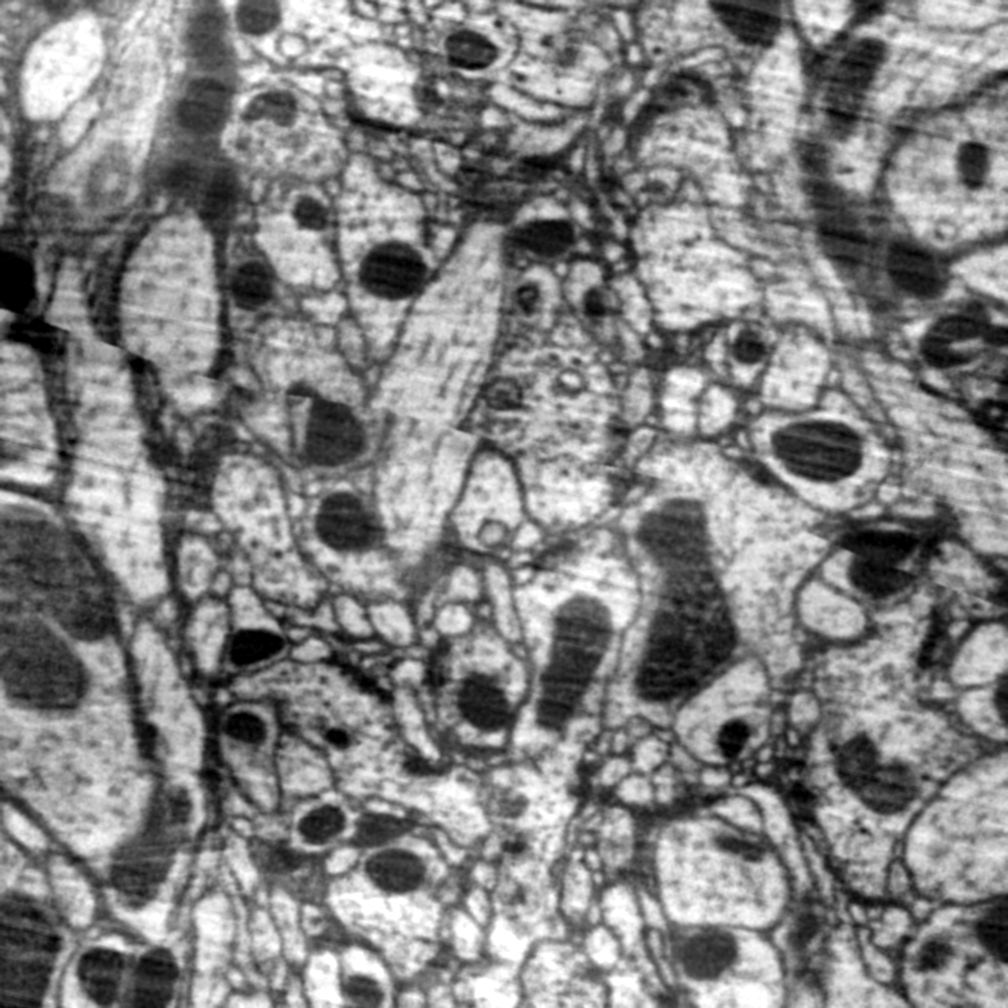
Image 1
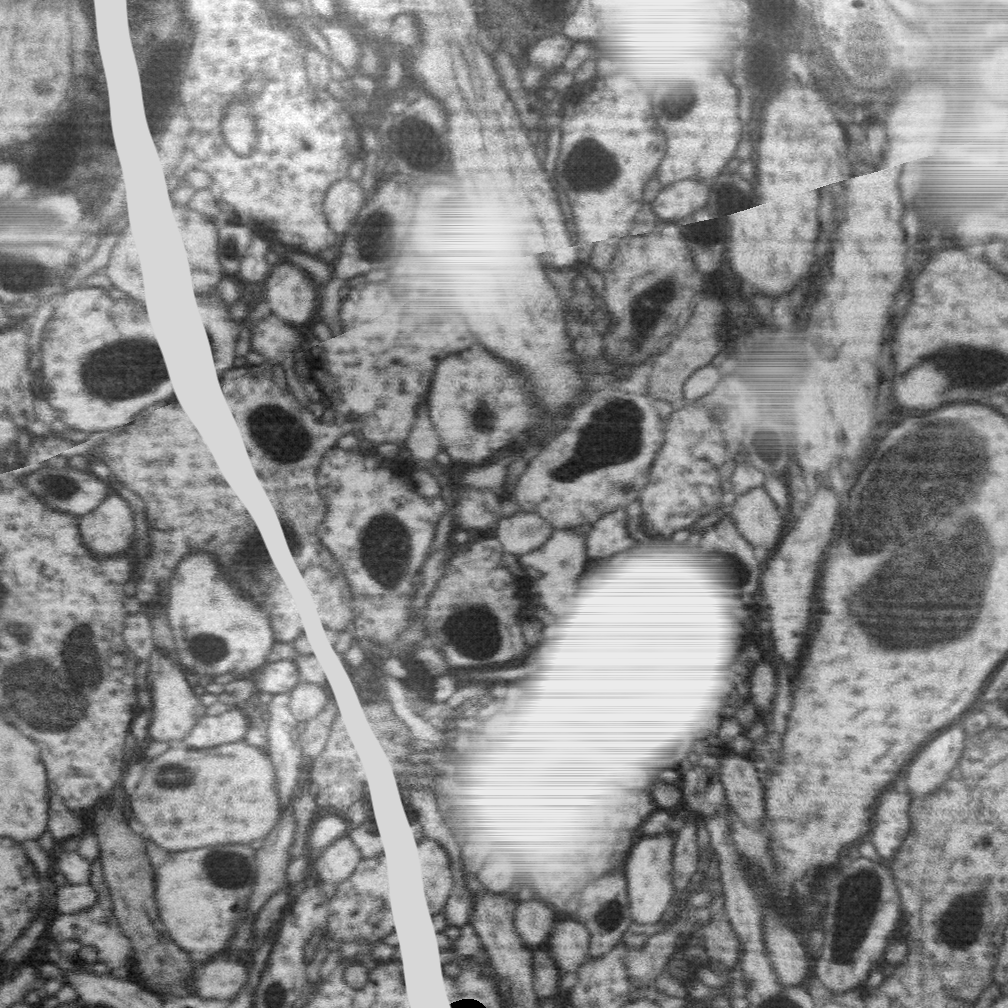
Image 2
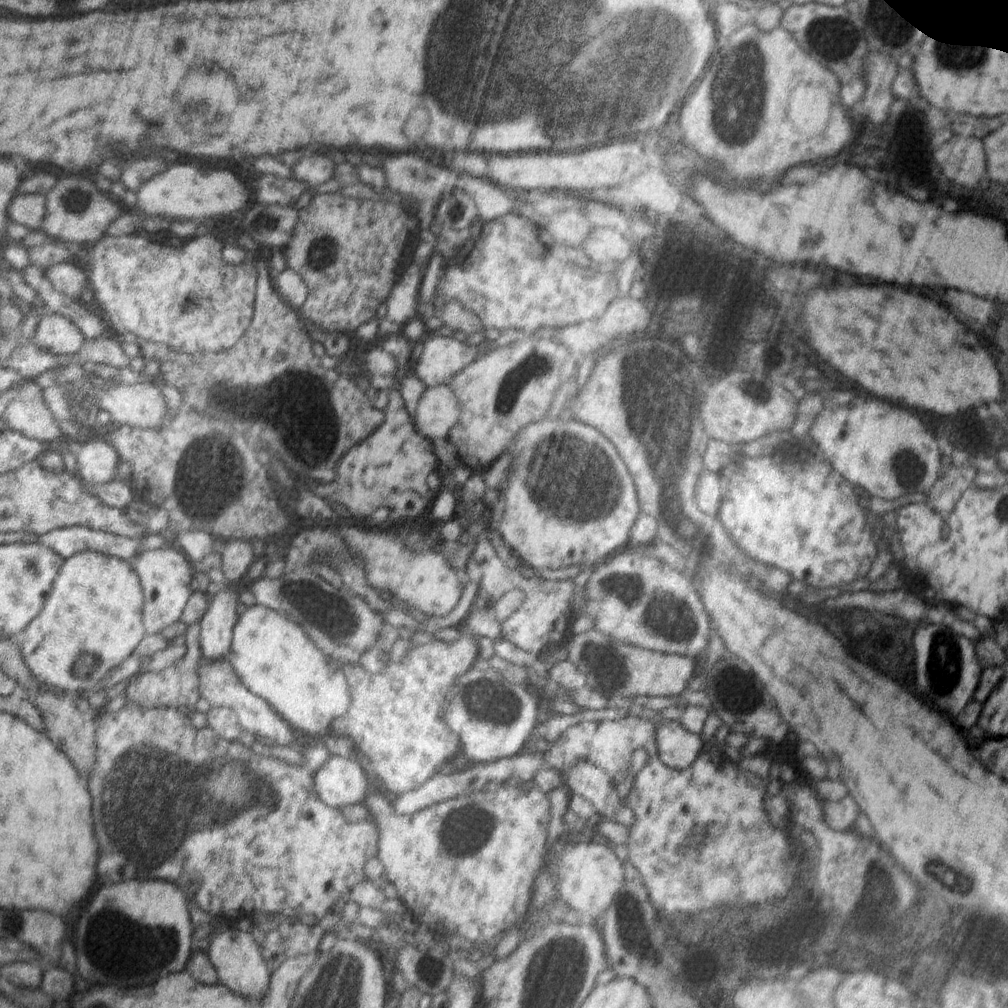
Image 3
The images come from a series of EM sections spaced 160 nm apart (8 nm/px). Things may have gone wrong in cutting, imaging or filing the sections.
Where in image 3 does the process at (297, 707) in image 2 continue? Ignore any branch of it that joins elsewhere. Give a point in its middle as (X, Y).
(236, 558)

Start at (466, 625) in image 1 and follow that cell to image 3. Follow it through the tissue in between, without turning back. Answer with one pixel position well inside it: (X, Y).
(436, 413)

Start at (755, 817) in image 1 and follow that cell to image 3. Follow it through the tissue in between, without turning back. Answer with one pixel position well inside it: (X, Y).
(165, 576)

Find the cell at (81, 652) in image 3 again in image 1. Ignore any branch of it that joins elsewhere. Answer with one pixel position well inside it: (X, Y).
(708, 873)

